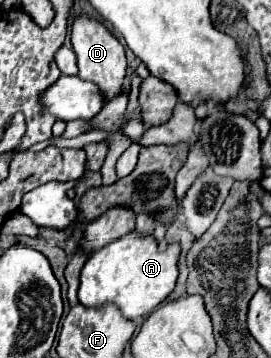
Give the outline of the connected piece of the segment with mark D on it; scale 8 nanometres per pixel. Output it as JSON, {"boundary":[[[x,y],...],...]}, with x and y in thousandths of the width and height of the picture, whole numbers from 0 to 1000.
{"boundary":[[[299,45],[269,61],[269,84],[262,84],[262,123],[269,140],[284,151],[284,184],[292,184],[292,218],[299,223],[328,223],[343,235],[365,240],[387,291],[410,285],[424,268],[446,263],[454,246],[454,223],[461,223],[461,201],[469,201],[469,162],[461,162],[461,140],[446,128],[446,117],[365,61]]]}

